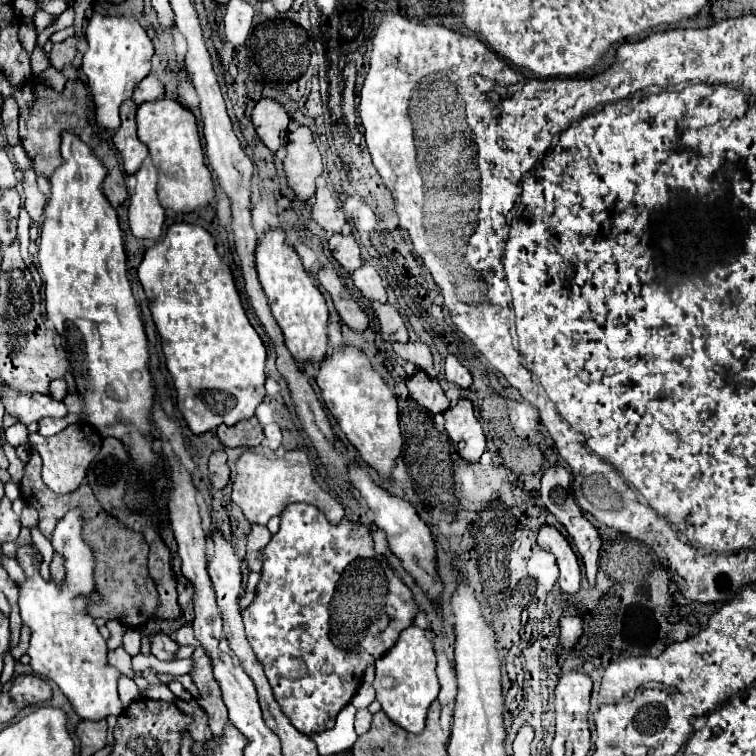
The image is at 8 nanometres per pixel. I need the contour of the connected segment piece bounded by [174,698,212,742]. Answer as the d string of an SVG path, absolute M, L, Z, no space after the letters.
M174 700L174 704L180 708L180 712L184 712L186 716L192 718L192 724L190 724L190 736L194 740L200 740L200 742L206 742L212 738L212 732L208 728L208 716L204 714L204 710L198 706L196 700L192 702L184 702L184 700Z

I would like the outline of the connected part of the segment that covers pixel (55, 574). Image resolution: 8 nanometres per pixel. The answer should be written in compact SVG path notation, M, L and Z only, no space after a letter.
M54 556L52 562L50 562L50 574L52 574L52 580L56 584L64 584L64 578L66 578L66 568L62 564L62 556Z

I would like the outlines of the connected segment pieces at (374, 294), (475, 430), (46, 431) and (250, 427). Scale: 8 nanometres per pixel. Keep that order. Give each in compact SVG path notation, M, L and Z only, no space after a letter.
M364 262L354 274L352 274L352 280L354 280L354 286L356 290L368 298L368 300L378 300L382 304L388 300L388 294L386 294L386 288L382 286L380 276L378 272L374 270L374 266L370 262Z
M460 398L454 408L448 408L444 412L444 418L446 432L456 452L468 462L478 462L482 452L486 450L486 438L474 416L472 402L468 398Z
M42 418L38 422L38 432L42 436L54 436L58 432L62 432L68 426L68 418Z
M252 416L250 420L238 422L236 426L228 428L228 426L218 426L216 430L218 440L228 446L228 448L236 448L236 446L258 446L264 442L264 430L258 422L256 416Z

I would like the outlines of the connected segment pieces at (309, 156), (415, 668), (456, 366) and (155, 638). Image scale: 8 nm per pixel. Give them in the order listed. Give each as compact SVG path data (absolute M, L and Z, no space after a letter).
M296 126L288 132L284 172L288 186L298 200L306 202L316 192L316 178L322 174L322 158L308 126Z
M412 624L410 628L402 630L402 636L396 640L394 648L376 660L376 678L372 686L376 690L376 700L382 704L382 712L394 724L412 734L420 734L424 730L428 706L436 700L440 684L436 678L434 648L422 628Z
M448 354L446 362L444 362L444 376L446 376L448 382L452 382L452 384L456 384L460 388L470 388L470 384L472 384L470 372L452 354Z
M160 632L150 636L150 648L158 660L174 660L174 654L178 652L178 644L170 636Z

